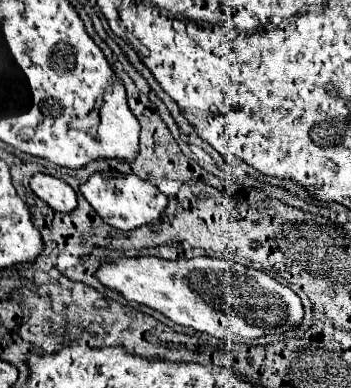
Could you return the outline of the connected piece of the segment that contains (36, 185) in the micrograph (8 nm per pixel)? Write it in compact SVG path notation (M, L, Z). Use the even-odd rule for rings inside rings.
M36 173L30 179L30 189L56 211L70 213L76 209L76 191L58 177Z

